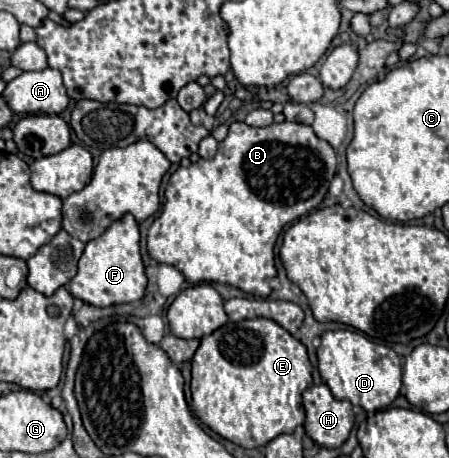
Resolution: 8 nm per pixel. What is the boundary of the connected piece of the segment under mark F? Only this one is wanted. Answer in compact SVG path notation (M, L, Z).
M129 213L113 221L103 235L85 245L85 251L79 259L79 271L67 285L73 297L79 297L81 301L95 307L137 301L143 297L145 287L147 287L147 275L139 249L139 225L135 217Z

